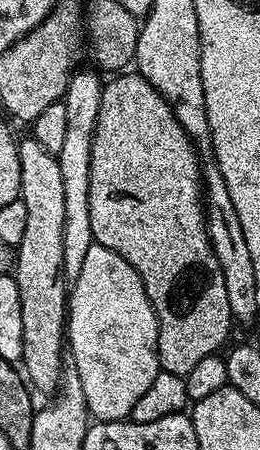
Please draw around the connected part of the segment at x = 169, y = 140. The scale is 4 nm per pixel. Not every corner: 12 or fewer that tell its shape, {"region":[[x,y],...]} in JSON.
{"region":[[139,72],[105,81],[92,241],[140,273],[160,368],[234,327],[202,161]]}

